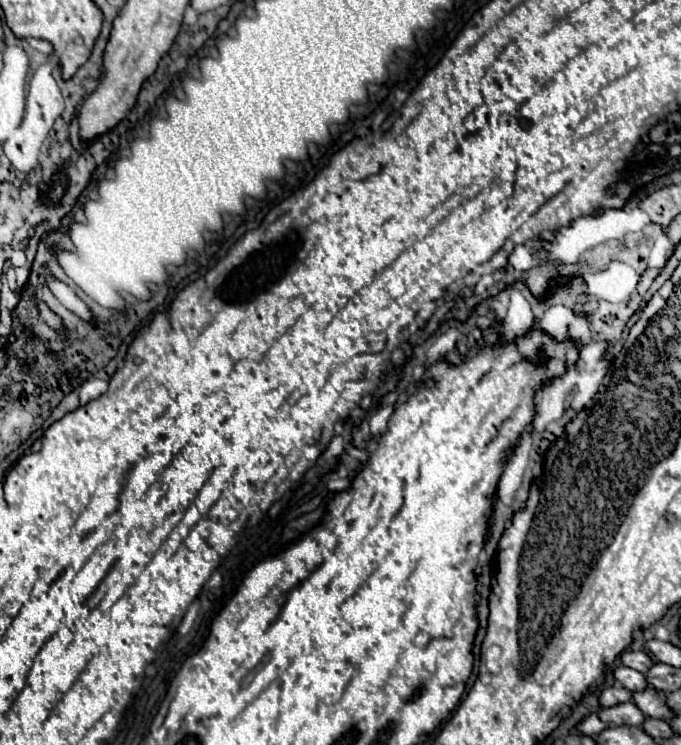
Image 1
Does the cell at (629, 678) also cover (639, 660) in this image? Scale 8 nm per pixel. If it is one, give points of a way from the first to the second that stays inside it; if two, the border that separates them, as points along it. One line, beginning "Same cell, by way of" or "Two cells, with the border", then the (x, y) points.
Two cells, with the border (620, 664), (623, 664), (625, 667), (630, 667), (631, 669), (635, 669), (635, 671), (640, 671), (641, 673), (645, 674)

